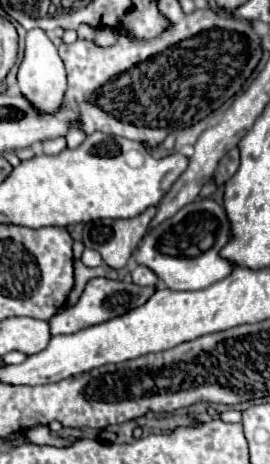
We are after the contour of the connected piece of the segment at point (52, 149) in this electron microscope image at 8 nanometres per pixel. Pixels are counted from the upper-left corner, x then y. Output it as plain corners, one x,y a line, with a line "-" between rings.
57,137
57,139
49,139
43,143
43,153
47,155
57,155
59,151
63,151
67,147
67,141
65,137

